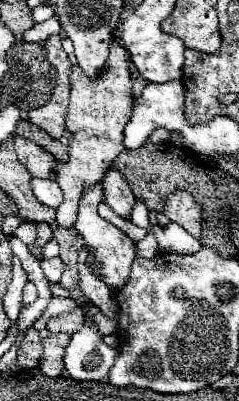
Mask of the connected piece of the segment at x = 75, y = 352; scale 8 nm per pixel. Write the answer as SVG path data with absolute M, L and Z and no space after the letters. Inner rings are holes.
M87 318L65 350L65 372L79 382L101 382L107 378L115 358L117 350L101 340L101 334Z

